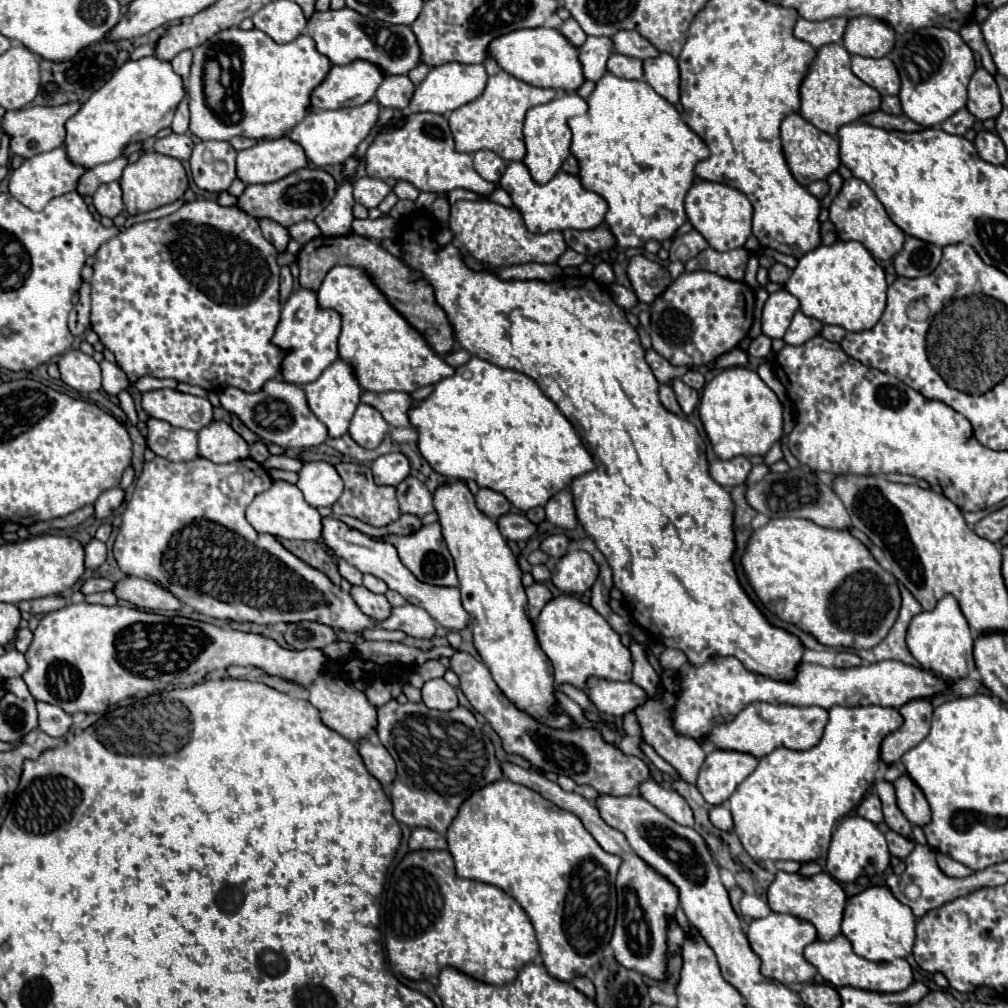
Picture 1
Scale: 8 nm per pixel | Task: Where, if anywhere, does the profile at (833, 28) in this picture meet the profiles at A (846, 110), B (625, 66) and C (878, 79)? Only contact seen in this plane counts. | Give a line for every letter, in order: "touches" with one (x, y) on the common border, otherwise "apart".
A: touches (827, 44)
B: apart
C: apart

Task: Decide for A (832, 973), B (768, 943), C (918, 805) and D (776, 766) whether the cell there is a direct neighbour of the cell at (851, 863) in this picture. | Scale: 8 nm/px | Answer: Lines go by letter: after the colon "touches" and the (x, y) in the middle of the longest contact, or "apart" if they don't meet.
A: apart
B: apart
C: apart
D: touches (832, 832)

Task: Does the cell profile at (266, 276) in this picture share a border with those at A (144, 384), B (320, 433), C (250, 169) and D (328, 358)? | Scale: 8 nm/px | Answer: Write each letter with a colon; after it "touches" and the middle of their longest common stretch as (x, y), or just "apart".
A: touches (156, 376)
B: touches (246, 390)
C: apart
D: touches (275, 344)

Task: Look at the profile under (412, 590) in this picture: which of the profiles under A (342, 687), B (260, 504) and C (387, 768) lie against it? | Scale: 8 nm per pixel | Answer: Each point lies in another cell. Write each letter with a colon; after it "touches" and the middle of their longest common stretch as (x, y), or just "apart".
A: apart
B: touches (323, 540)
C: apart

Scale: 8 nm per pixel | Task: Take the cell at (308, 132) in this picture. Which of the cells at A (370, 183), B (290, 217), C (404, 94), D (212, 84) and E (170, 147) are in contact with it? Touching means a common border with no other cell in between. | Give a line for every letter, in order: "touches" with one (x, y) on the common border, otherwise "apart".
A: apart
B: touches (317, 167)
C: touches (377, 103)
D: touches (297, 123)
E: apart

